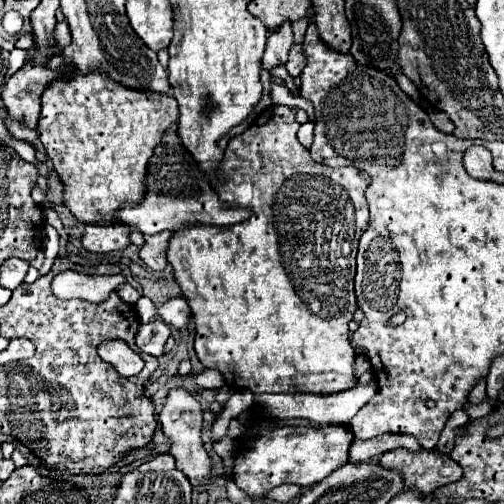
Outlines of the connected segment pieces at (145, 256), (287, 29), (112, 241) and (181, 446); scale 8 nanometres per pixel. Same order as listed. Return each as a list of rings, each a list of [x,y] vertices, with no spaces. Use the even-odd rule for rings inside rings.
[[[162,231],[162,233],[146,237],[144,247],[140,249],[140,259],[150,269],[162,271],[168,265],[168,261],[166,261],[166,247],[168,247],[168,239],[170,237],[172,237],[172,233],[168,233],[168,231]]]
[[[284,21],[280,29],[270,31],[268,45],[262,57],[262,67],[270,69],[274,65],[282,65],[288,59],[288,49],[292,47],[292,25]]]
[[[124,223],[110,225],[86,225],[82,245],[94,253],[120,251],[130,245],[130,229]]]
[[[182,387],[170,389],[164,399],[164,407],[158,419],[162,423],[162,431],[166,439],[172,443],[170,453],[174,455],[178,469],[182,469],[190,477],[194,487],[202,487],[210,479],[210,457],[202,443],[202,407],[200,403],[194,399],[192,393],[188,393]]]

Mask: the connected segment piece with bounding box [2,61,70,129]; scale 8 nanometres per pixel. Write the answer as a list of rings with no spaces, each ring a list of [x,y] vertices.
[[[30,61],[16,71],[4,91],[2,91],[2,101],[10,113],[12,119],[20,121],[24,127],[36,129],[40,116],[40,95],[50,85],[58,75],[64,75],[70,69],[64,67],[60,71],[52,71],[44,65],[32,65]]]

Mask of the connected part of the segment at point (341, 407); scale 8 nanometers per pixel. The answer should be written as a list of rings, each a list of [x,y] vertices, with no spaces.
[[[372,379],[370,383],[356,383],[352,389],[348,391],[340,391],[340,393],[330,393],[330,395],[314,395],[314,393],[280,393],[280,395],[258,395],[256,403],[260,403],[266,413],[270,417],[280,417],[280,419],[288,419],[288,417],[304,417],[310,419],[314,423],[320,425],[346,425],[378,391],[376,381]]]

